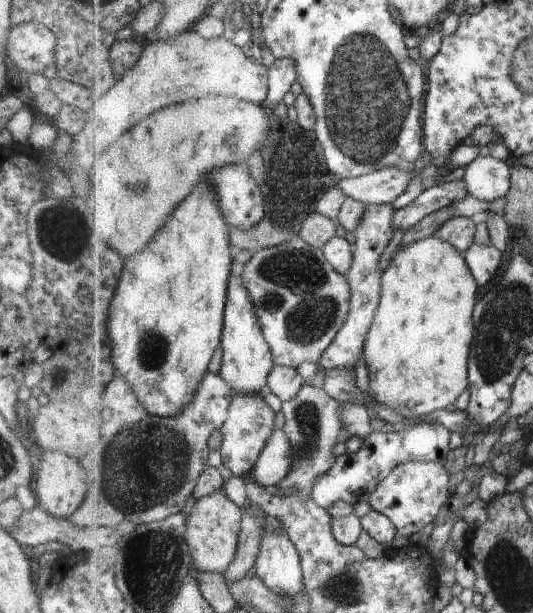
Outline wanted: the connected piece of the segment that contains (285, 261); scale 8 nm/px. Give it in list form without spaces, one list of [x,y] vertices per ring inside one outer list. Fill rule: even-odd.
[[[302,236],[285,244],[267,248],[242,268],[241,276],[248,287],[259,315],[267,342],[273,349],[277,365],[298,369],[304,362],[319,363],[352,312],[352,285],[348,275],[341,274],[326,257],[324,249],[311,246]]]

